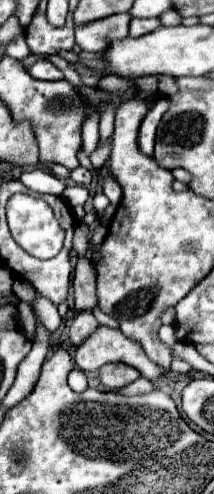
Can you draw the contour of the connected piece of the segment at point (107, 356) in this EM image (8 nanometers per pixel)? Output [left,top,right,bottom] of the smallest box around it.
[75,326,161,380]

